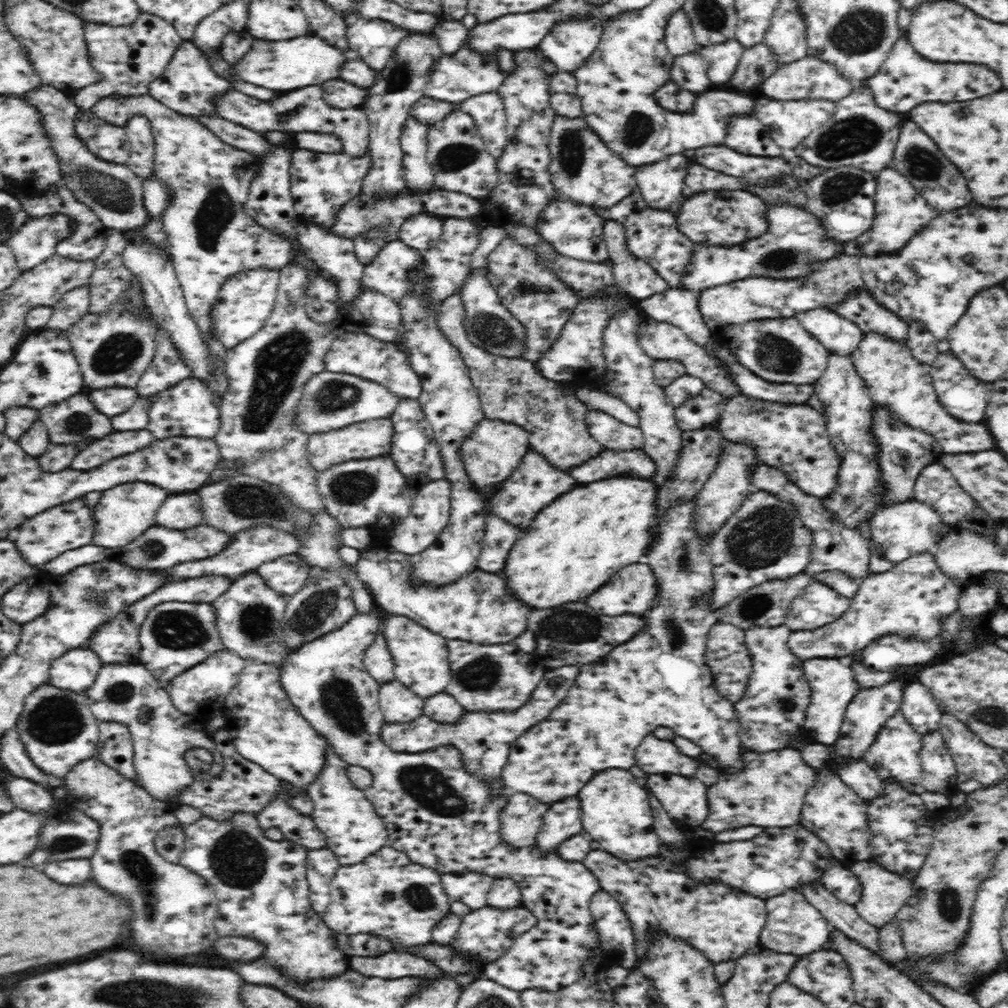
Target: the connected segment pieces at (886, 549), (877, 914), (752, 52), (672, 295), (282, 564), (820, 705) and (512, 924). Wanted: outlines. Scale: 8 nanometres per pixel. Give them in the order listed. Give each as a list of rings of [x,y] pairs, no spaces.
[[[914,498],[903,503],[881,508],[870,519],[871,539],[878,547],[880,556],[892,563],[902,563],[914,555],[920,555],[933,550],[940,539],[940,531],[945,522],[939,513],[926,503],[916,501]]]
[[[872,859],[851,863],[849,869],[858,877],[862,885],[860,900],[853,905],[856,907],[858,914],[874,927],[880,928],[894,919],[895,914],[906,904],[906,900],[914,892],[914,879],[912,879],[912,876],[896,875],[895,872],[882,868],[882,865]]]
[[[760,43],[748,47],[741,56],[730,82],[720,89],[750,92],[778,68],[778,59],[772,49]]]
[[[670,288],[638,302],[644,314],[681,328],[696,344],[711,350],[712,330],[702,320],[698,309],[698,298],[688,289]]]
[[[291,554],[260,564],[256,572],[272,590],[288,597],[302,590],[310,569],[310,565],[302,557]]]
[[[813,658],[801,661],[801,665],[811,688],[810,704],[806,707],[804,731],[811,741],[834,746],[841,732],[847,706],[861,686],[857,683],[850,665],[845,660]]]
[[[486,905],[471,910],[467,915],[461,917],[460,928],[458,928],[454,940],[448,945],[470,959],[478,959],[478,963],[491,963],[498,960],[501,955],[505,955],[514,941],[520,938],[524,932],[528,932],[534,924],[536,924],[534,914],[524,906],[500,909]]]

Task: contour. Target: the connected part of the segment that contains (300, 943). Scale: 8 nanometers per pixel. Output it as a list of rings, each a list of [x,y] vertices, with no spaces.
[[[248,812],[233,814],[228,820],[216,820],[203,814],[196,822],[182,827],[185,844],[179,863],[206,879],[214,888],[220,914],[214,920],[214,926],[219,936],[250,936],[266,942],[264,958],[276,965],[282,975],[298,983],[335,977],[350,968],[349,957],[337,947],[336,932],[312,910],[311,892],[306,882],[307,850],[304,847],[284,838],[278,841],[268,839],[265,830],[258,825],[257,815]]]

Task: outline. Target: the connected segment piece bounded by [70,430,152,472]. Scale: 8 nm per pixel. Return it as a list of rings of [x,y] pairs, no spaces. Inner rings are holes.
[[[140,430],[140,432],[116,432],[110,434],[98,442],[92,442],[90,446],[86,446],[70,464],[70,468],[74,470],[90,470],[96,466],[106,464],[112,458],[142,450],[144,446],[148,446],[152,442],[152,434],[148,430]]]

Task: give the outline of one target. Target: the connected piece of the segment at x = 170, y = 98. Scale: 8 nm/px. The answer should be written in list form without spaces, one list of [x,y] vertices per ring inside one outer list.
[[[190,40],[182,41],[174,52],[165,71],[148,85],[147,92],[168,108],[184,116],[216,117],[213,98],[223,92],[235,89],[212,69],[202,51]]]

